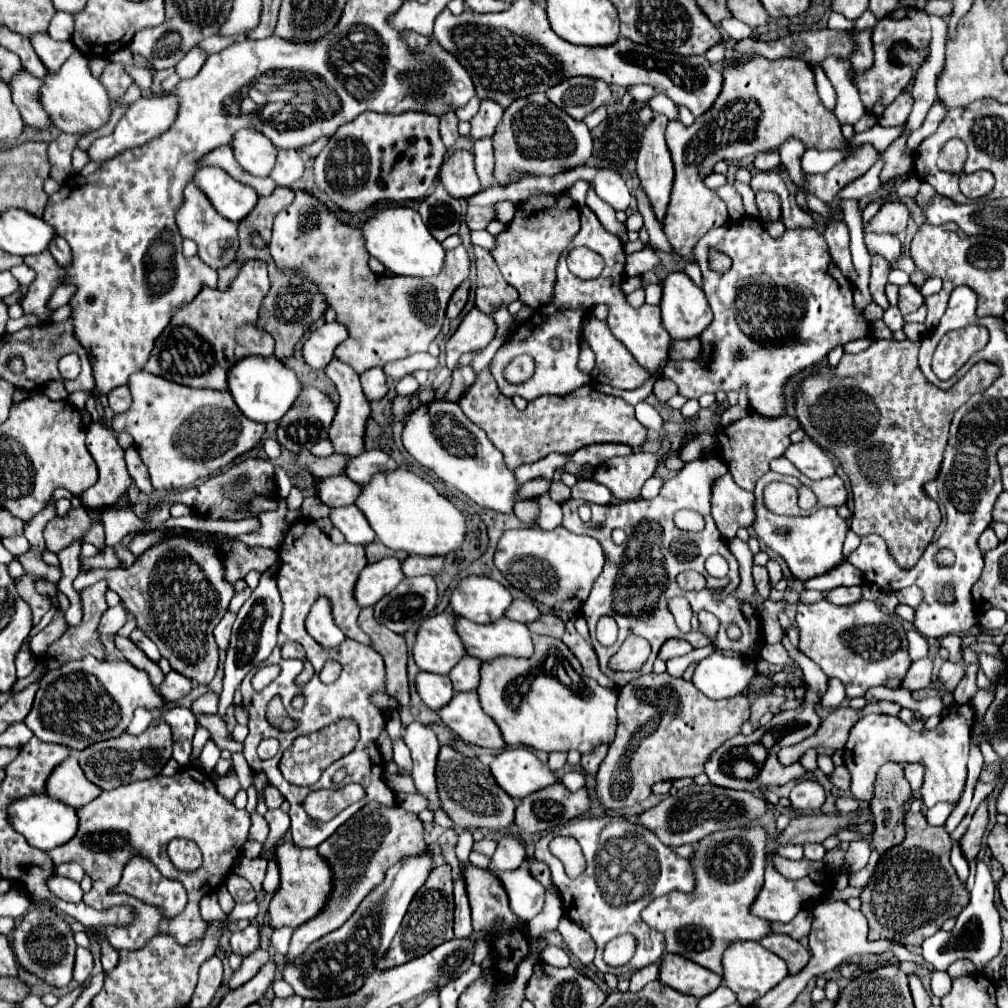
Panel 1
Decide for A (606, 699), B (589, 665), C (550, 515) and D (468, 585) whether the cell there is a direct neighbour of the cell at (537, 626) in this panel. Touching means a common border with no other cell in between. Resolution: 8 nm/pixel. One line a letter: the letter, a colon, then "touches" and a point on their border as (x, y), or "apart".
A: touches (547, 635)
B: touches (563, 631)
C: apart
D: apart

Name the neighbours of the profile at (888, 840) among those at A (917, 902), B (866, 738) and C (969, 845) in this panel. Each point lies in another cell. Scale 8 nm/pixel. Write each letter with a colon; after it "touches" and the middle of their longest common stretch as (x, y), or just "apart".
A: touches (904, 835)
B: touches (877, 771)
C: apart

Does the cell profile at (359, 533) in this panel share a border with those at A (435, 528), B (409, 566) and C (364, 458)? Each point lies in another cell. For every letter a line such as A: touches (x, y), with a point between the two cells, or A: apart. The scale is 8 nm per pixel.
A: touches (366, 519)
B: apart
C: apart

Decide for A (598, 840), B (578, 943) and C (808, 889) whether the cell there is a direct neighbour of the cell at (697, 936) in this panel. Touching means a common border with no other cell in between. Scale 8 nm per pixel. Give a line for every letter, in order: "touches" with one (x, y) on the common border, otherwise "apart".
A: touches (663, 895)
B: apart
C: touches (758, 894)

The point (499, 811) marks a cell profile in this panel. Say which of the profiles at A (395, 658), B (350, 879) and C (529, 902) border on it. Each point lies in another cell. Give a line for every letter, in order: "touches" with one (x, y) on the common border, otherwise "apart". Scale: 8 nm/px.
A: apart
B: apart
C: apart

